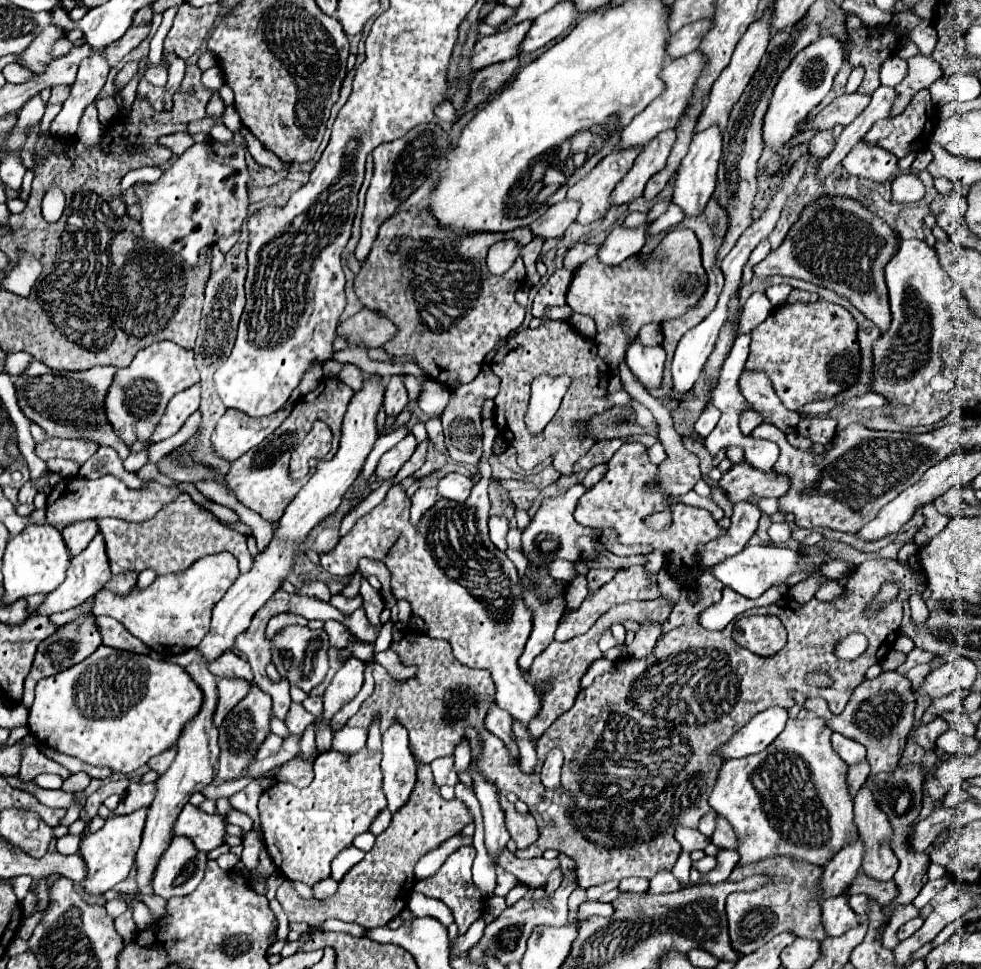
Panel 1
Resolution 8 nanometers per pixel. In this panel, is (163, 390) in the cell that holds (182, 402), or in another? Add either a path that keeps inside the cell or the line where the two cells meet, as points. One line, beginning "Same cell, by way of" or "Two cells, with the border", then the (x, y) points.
Two cells, with the border (151, 441), (156, 428), (160, 425), (161, 419), (166, 413), (168, 402), (172, 399), (172, 396), (201, 382)

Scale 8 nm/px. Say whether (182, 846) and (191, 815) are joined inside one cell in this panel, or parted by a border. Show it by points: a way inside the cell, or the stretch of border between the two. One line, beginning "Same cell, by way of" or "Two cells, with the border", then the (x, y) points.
Two cells, with the border (175, 836), (188, 836), (188, 838), (191, 838), (195, 842), (195, 845), (198, 847), (198, 850), (209, 852)

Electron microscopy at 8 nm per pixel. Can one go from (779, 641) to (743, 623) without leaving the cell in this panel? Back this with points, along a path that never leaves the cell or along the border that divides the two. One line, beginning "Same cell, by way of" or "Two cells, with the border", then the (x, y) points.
Same cell, by way of (750, 623)

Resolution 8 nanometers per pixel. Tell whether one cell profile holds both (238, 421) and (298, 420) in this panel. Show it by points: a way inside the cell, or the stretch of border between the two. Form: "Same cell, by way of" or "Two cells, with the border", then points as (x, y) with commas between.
Two cells, with the border (233, 462), (269, 437), (291, 414), (291, 411)

